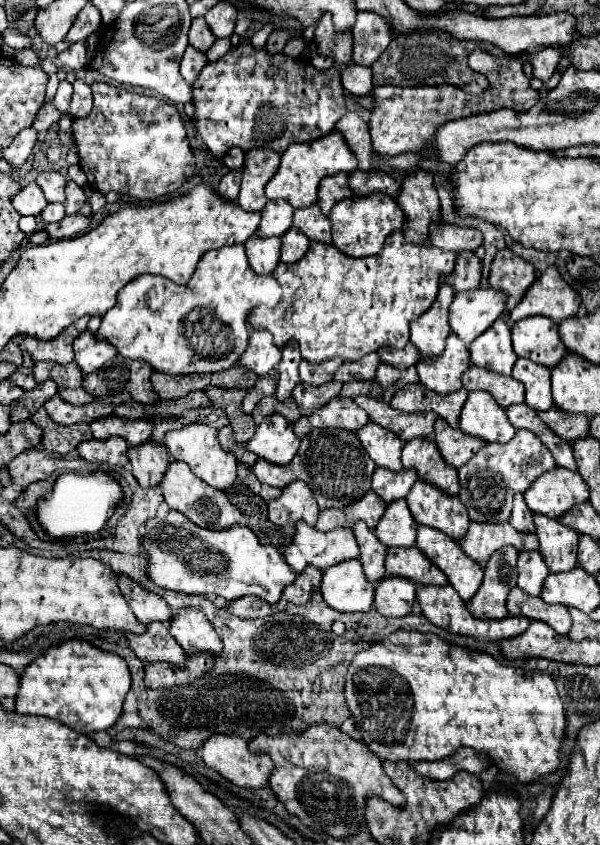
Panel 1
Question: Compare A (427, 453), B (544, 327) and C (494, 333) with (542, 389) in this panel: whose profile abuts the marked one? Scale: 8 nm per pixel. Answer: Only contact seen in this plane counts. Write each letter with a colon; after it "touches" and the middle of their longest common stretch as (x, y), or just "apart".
A: apart
B: touches (534, 362)
C: touches (513, 366)

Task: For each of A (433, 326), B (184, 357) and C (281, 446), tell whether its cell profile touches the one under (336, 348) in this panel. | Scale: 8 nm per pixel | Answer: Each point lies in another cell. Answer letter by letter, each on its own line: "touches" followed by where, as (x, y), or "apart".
A: touches (422, 314)
B: touches (266, 305)
C: apart

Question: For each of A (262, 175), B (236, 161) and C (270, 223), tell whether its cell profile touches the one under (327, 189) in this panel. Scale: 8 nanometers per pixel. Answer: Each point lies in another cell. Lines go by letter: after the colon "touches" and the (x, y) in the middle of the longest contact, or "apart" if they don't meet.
A: apart
B: apart
C: apart

